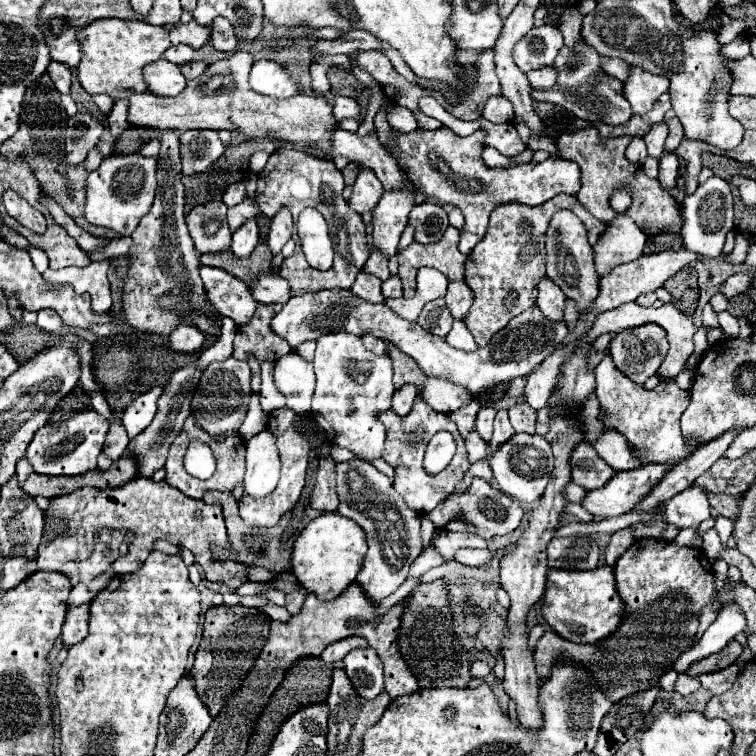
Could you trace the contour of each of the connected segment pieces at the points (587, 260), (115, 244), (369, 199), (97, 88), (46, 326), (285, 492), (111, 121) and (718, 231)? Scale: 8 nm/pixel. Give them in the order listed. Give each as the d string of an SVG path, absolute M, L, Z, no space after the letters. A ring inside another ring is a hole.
M557 210L549 222L545 234L545 250L547 250L547 276L563 290L567 298L577 302L577 308L587 308L599 292L599 276L593 272L593 250L587 240L587 232L583 222L571 210Z
M122 237L120 239L114 239L101 250L97 250L95 254L89 254L91 260L104 260L112 259L118 256L125 256L132 245L131 237Z
M361 166L357 180L353 184L353 194L349 198L349 206L355 212L363 214L365 210L373 210L377 206L377 202L381 200L381 196L383 196L381 182L377 180L377 176L373 174L371 168Z
M105 18L95 20L93 24L85 26L77 34L81 46L83 46L83 58L79 72L79 82L89 94L109 94L117 100L121 92L137 90L145 92L147 82L143 76L143 68L151 62L157 62L163 52L177 44L187 44L195 50L205 46L211 40L211 26L199 26L197 22L179 24L171 30L163 26L153 26L149 22L137 22L137 20L117 20L117 18Z
M45 308L45 310L39 310L37 312L37 322L35 322L41 330L47 330L47 332L59 332L61 328L63 328L63 322L61 322L61 318L59 318L59 314L57 312L53 312L53 310L49 310L49 308Z
M279 408L279 410L269 412L267 428L277 438L277 450L279 450L279 458L281 458L281 478L279 478L277 488L269 496L265 496L261 500L255 500L253 504L239 504L241 518L245 520L247 526L253 526L253 528L273 528L279 522L279 518L297 504L297 500L301 496L301 490L305 486L307 460L309 460L309 448L311 448L309 442L305 440L305 436L297 428L295 412L291 412L289 408Z
M117 100L115 106L113 106L113 110L111 110L111 114L107 116L107 128L109 128L109 132L111 132L115 138L121 136L121 134L129 128L125 116L127 116L125 100Z
M711 176L693 194L685 196L681 202L681 216L683 228L679 234L683 238L683 248L703 258L719 258L725 244L725 234L733 230L733 194L729 184L719 176Z

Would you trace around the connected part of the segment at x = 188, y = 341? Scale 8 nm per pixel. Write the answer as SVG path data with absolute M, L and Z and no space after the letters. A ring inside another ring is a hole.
M181 324L181 328L175 328L169 334L169 346L173 352L193 354L203 346L203 342L205 342L203 332L199 332L195 326L189 324Z

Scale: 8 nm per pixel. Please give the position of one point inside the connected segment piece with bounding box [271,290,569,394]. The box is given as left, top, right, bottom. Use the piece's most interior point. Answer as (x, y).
(527, 340)

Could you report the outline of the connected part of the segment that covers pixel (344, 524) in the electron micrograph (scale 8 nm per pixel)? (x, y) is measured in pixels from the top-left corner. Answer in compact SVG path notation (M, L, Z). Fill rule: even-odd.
M331 512L313 518L297 536L293 546L291 570L307 592L313 592L321 600L333 600L341 594L341 590L355 582L363 558L365 558L365 532L361 532L361 526L357 526L353 520L337 512Z

